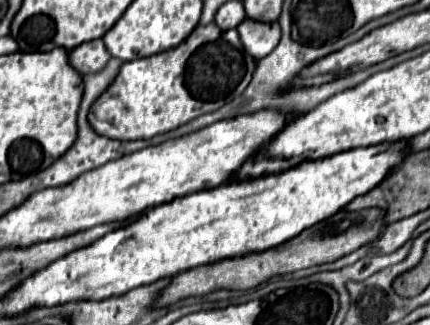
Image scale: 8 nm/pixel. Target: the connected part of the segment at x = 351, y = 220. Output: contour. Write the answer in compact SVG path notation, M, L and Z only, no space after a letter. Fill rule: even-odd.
M375 207L363 209L363 211L341 211L341 213L333 215L331 219L305 229L301 235L297 235L295 239L291 239L287 243L281 243L279 247L259 251L255 255L241 255L235 259L223 259L223 261L211 263L207 267L195 267L195 271L181 273L163 291L163 297L159 297L157 303L171 305L179 299L193 297L193 295L207 295L207 293L217 291L217 289L253 289L253 287L265 283L267 279L271 279L275 275L285 275L285 273L313 267L313 265L335 261L335 259L349 255L349 253L357 251L359 247L369 245L375 239L379 239L385 225L387 223L383 223L383 211L379 211Z

